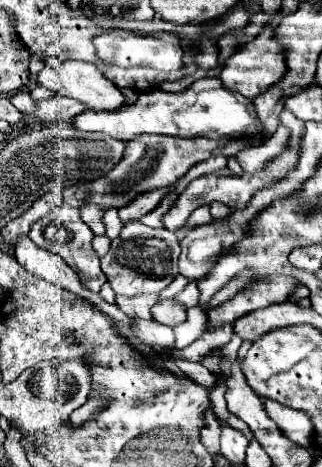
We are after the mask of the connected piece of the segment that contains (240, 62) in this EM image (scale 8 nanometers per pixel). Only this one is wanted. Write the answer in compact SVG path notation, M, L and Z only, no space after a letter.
M264 29L262 33L256 35L256 39L242 49L238 49L228 61L224 71L220 73L220 81L224 81L226 89L232 89L248 99L256 97L256 93L262 93L272 85L272 81L278 81L284 75L284 57L282 57L282 47L272 39L274 31Z

